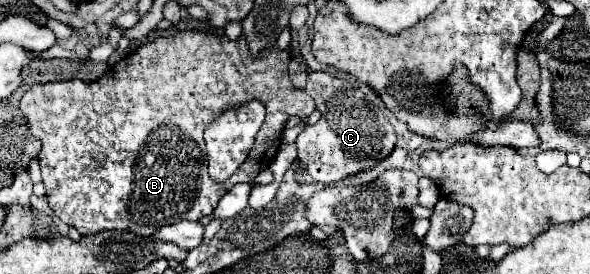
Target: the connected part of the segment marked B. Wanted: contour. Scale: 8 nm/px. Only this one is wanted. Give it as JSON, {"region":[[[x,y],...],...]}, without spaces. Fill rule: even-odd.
{"region":[[[187,30],[169,38],[159,38],[127,54],[97,82],[67,80],[31,86],[21,98],[21,110],[31,134],[43,144],[39,162],[49,208],[61,222],[77,228],[81,234],[119,230],[151,236],[161,226],[179,220],[199,220],[201,216],[211,214],[225,192],[239,182],[253,184],[261,168],[273,162],[287,118],[293,114],[305,118],[315,110],[311,96],[291,84],[287,74],[289,60],[291,54],[287,50],[281,52],[275,46],[261,52],[257,58],[249,56],[243,36],[237,42],[231,42],[227,36],[217,38]],[[249,100],[259,100],[267,106],[267,118],[261,126],[255,148],[229,182],[215,184],[207,174],[203,130],[227,108]]]}

